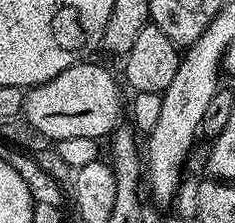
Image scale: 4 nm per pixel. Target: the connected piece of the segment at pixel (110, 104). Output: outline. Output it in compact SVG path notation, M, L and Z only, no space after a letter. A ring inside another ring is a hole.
M94 60L78 62L60 72L60 76L33 87L25 95L24 118L55 143L72 140L76 136L105 139L114 133L124 118L120 82L119 86L117 80L104 67L97 66Z

